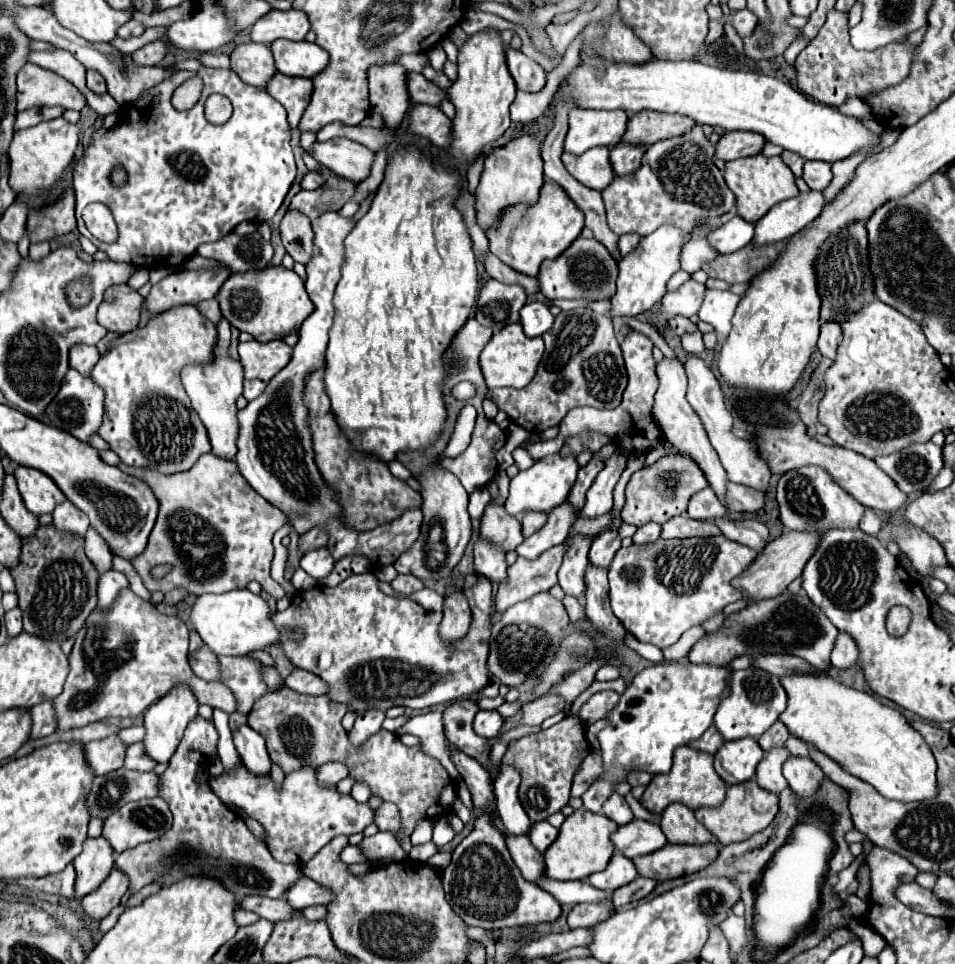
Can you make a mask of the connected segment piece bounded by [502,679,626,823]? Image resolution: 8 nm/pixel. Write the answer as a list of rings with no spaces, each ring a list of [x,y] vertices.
[[[620,679],[606,681],[606,683],[594,681],[594,685],[588,687],[572,703],[570,713],[560,723],[556,723],[554,727],[550,727],[546,731],[530,733],[526,737],[520,737],[516,741],[510,741],[508,751],[502,757],[502,763],[514,767],[520,773],[520,777],[522,777],[520,787],[518,787],[518,797],[520,797],[520,803],[522,803],[522,807],[524,807],[524,811],[530,817],[532,823],[544,821],[548,815],[560,811],[568,803],[568,799],[570,799],[570,787],[572,787],[572,777],[576,773],[576,767],[582,763],[582,759],[590,751],[590,745],[586,741],[586,725],[584,725],[584,721],[580,717],[580,707],[594,693],[598,693],[598,691],[616,689],[616,691],[622,693],[624,687],[626,687],[626,683],[620,681]]]

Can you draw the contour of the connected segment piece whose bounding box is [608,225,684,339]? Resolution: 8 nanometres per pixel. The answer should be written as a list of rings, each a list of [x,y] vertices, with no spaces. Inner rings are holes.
[[[664,225],[660,229],[656,229],[652,235],[644,237],[636,249],[636,253],[626,255],[618,267],[620,267],[620,275],[618,275],[618,291],[612,297],[612,311],[608,313],[608,317],[614,323],[616,335],[618,339],[624,337],[624,317],[636,317],[640,313],[650,311],[656,303],[662,301],[662,297],[666,295],[666,283],[668,279],[680,269],[680,249],[682,249],[682,233],[678,229],[672,229],[670,225]]]

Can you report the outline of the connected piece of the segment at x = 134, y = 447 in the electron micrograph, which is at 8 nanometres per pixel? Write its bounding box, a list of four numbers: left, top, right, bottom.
[92,305,216,475]

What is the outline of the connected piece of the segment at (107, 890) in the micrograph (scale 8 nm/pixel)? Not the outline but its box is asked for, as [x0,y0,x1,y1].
[82,869,128,921]

